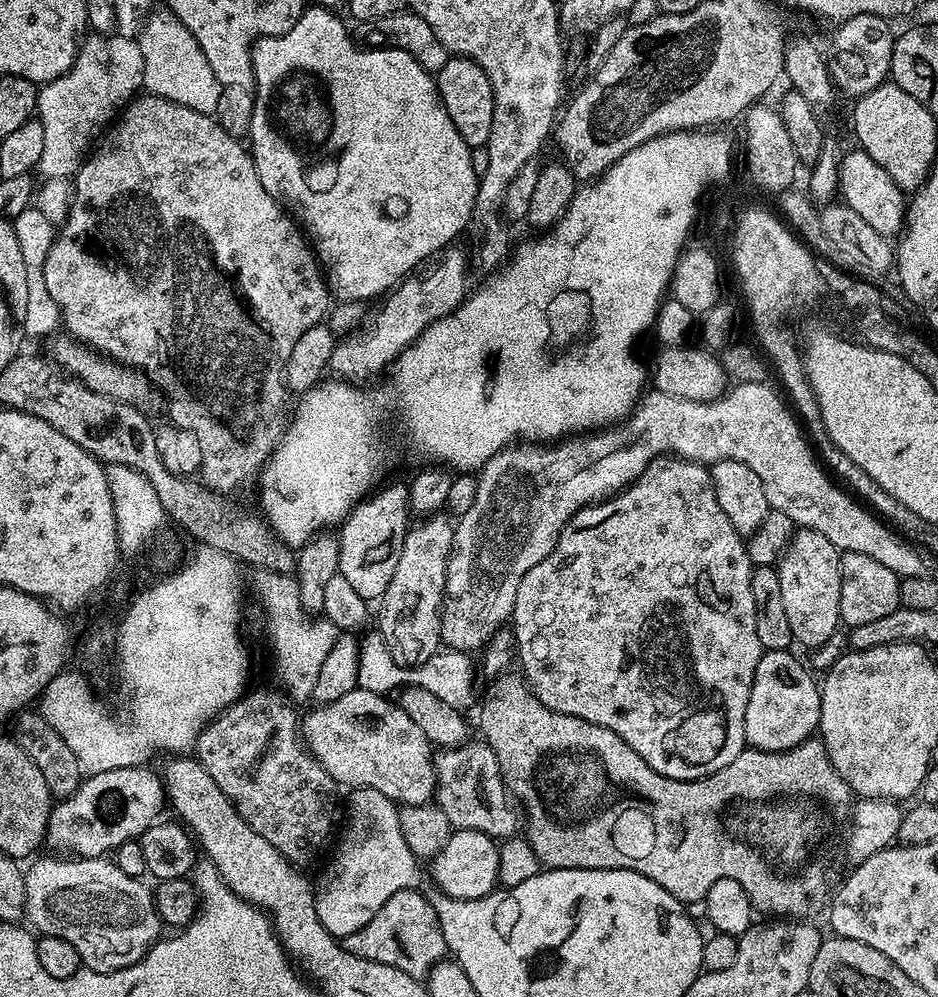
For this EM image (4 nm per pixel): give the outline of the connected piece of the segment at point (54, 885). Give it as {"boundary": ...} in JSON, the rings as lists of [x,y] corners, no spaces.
{"boundary":[[[36,858],[24,872],[26,882],[26,906],[24,914],[27,923],[40,936],[66,938],[74,950],[78,950],[83,967],[95,972],[117,972],[138,962],[161,939],[162,921],[156,912],[153,889],[144,885],[143,879],[118,870],[108,858]]]}

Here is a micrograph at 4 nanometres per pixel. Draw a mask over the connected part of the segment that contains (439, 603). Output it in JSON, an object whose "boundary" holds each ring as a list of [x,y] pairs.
{"boundary":[[[444,515],[423,517],[418,522],[420,524],[409,527],[402,555],[394,569],[394,578],[390,578],[390,586],[386,586],[378,601],[377,629],[386,638],[393,658],[401,666],[415,666],[428,661],[442,644],[439,613],[443,608],[446,570],[456,533],[453,517]]]}

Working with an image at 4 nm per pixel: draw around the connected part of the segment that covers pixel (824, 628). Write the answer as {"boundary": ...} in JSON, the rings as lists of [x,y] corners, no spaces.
{"boundary":[[[800,528],[792,537],[792,541],[788,543],[788,549],[778,561],[776,573],[782,582],[782,602],[786,606],[786,622],[790,622],[790,630],[792,631],[793,641],[797,645],[801,644],[805,650],[818,649],[823,646],[826,641],[837,635],[838,629],[841,627],[840,607],[842,606],[842,566],[840,549],[834,546],[834,542],[830,542],[830,538],[826,538],[822,534],[818,534],[812,528]]]}

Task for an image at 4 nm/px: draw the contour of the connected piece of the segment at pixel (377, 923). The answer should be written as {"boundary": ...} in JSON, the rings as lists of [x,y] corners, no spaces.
{"boundary":[[[412,886],[398,890],[398,894],[390,894],[386,906],[382,906],[382,910],[362,926],[362,930],[354,930],[354,934],[343,937],[342,943],[350,954],[358,958],[394,966],[402,970],[402,974],[410,974],[410,978],[419,981],[427,978],[432,967],[445,959],[448,952],[431,899],[415,892]]]}

